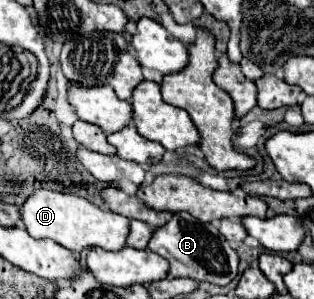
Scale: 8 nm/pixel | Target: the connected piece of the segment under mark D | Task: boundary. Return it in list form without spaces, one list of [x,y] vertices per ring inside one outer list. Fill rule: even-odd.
[[[39,188],[21,206],[21,216],[23,216],[25,230],[33,238],[49,238],[73,252],[81,252],[83,248],[89,246],[99,246],[103,250],[117,252],[127,246],[129,218],[123,218],[107,208],[99,208],[75,194],[61,194],[49,188]]]

